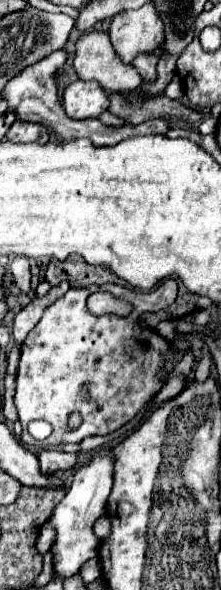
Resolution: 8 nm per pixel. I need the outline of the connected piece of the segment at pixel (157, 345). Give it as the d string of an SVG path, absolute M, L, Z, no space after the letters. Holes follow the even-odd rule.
M166 279L152 291L132 291L124 285L88 285L88 287L70 287L66 295L56 299L44 309L42 319L36 323L34 331L22 343L22 359L16 375L16 407L22 423L22 443L26 447L48 449L62 443L80 443L88 435L108 435L136 417L142 405L162 389L164 381L160 379L160 369L166 359L174 357L176 367L168 375L190 375L194 365L194 355L176 355L170 349L170 343L152 329L142 329L138 317L146 309L164 309L178 295L178 283ZM94 291L110 291L118 299L132 303L132 313L126 317L120 315L102 315L96 317L88 311L86 299ZM88 387L88 391L78 397L76 393ZM78 411L82 415L82 425L74 431L66 431L68 415ZM34 419L48 421L52 425L52 435L44 441L36 441L28 433L28 423Z

